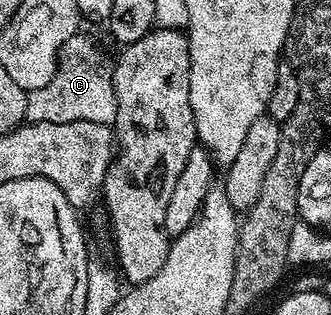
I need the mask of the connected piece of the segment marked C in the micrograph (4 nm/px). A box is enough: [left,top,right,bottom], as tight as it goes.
[27,32,117,127]

